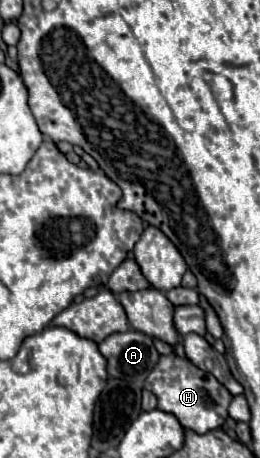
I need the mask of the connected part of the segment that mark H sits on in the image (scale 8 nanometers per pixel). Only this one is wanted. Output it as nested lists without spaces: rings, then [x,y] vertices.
[[[174,352],[160,356],[156,366],[152,368],[152,374],[148,374],[148,378],[144,380],[144,388],[156,396],[158,410],[174,414],[182,428],[194,430],[196,434],[206,434],[218,428],[228,416],[226,408],[232,400],[232,394],[212,374],[200,370],[188,358],[180,358]]]

